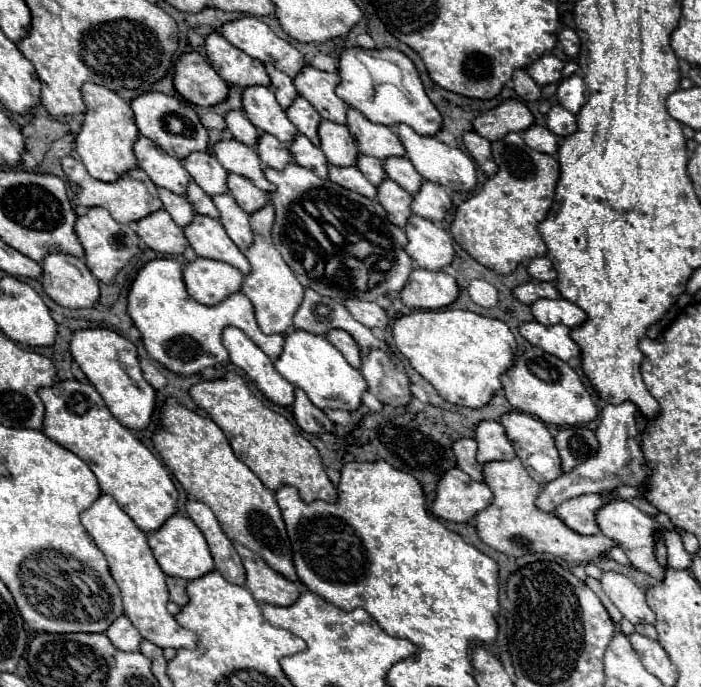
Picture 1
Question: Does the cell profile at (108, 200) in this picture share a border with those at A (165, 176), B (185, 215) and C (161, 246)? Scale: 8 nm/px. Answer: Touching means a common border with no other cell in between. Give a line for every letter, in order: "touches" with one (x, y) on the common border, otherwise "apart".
A: touches (148, 176)
B: touches (159, 198)
C: touches (146, 215)

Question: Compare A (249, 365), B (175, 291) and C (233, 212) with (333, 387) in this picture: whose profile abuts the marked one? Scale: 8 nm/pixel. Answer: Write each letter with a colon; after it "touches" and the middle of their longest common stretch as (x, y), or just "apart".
A: touches (282, 375)
B: touches (281, 347)
C: apart

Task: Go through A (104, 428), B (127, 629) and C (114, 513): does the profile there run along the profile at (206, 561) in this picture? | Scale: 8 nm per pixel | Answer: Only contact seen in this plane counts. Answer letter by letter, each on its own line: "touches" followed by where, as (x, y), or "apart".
A: touches (162, 524)
B: apart
C: touches (154, 556)

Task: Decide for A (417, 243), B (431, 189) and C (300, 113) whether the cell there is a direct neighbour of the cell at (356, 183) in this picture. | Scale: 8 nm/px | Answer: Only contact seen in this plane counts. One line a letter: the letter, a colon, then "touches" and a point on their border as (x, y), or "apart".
A: apart
B: apart
C: apart

